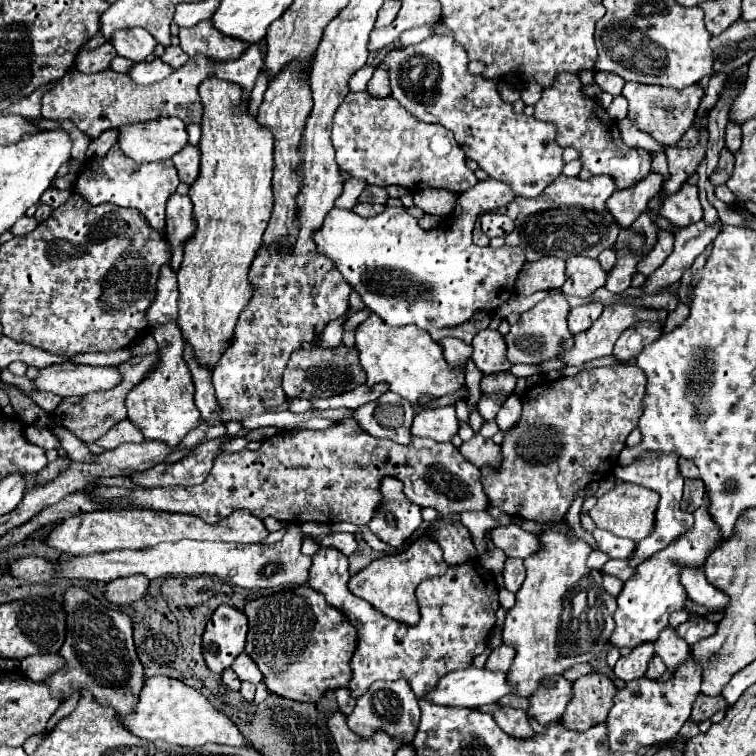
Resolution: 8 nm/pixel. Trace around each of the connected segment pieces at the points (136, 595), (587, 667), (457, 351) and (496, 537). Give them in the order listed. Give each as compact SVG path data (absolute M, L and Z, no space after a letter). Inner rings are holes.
M133 574L127 578L117 578L107 584L105 588L105 598L113 604L127 604L133 600L139 600L147 594L147 584L149 580L143 574Z
M577 664L577 666L569 668L567 672L563 672L563 676L573 682L575 678L581 678L581 676L585 676L585 674L589 674L589 672L593 672L593 666L591 666L591 664Z
M445 338L439 342L443 346L445 360L451 362L453 368L465 368L467 360L471 358L471 346L457 340L457 338Z
M517 524L497 526L491 534L491 540L497 548L501 548L511 558L527 558L541 550L541 542L535 534L523 530Z

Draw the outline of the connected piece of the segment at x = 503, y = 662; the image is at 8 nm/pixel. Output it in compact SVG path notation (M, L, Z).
M501 644L499 648L495 648L491 652L491 656L487 658L485 668L493 670L493 672L507 672L511 668L513 656L515 656L515 650L511 646L507 646L507 644Z

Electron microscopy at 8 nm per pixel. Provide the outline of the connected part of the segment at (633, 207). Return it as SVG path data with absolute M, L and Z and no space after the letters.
M649 174L639 184L627 190L615 190L607 200L607 210L611 210L611 216L621 228L631 228L633 220L645 212L651 198L657 196L661 190L661 176Z

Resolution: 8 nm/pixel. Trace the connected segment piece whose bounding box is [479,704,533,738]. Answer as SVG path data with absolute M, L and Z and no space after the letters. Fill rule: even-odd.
M491 704L491 706L483 706L479 708L481 712L489 712L497 724L509 734L509 736L515 736L515 738L529 738L533 736L533 730L527 722L527 712L525 710L517 710L517 708L503 708L503 706L497 706L497 704Z

